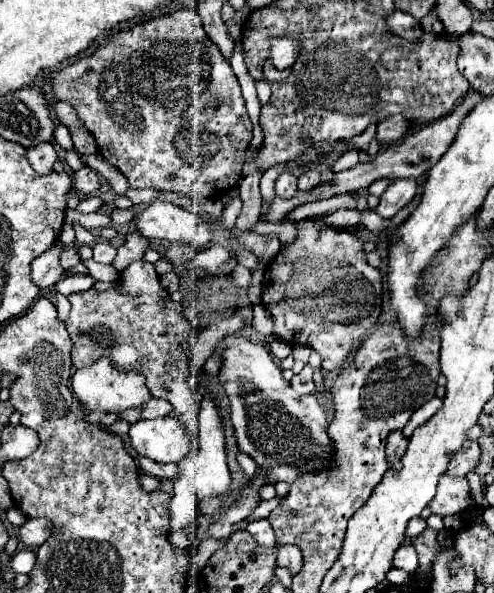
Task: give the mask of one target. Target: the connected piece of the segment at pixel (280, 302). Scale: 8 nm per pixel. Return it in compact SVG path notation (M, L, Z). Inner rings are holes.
M302 219L298 223L296 243L282 247L280 253L268 263L262 281L262 305L274 317L274 335L288 345L310 345L322 357L322 369L332 373L342 367L348 359L352 347L362 343L378 323L382 305L382 275L376 267L366 263L366 253L362 251L362 241L344 229L326 227L312 231L314 223Z

